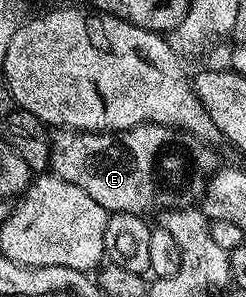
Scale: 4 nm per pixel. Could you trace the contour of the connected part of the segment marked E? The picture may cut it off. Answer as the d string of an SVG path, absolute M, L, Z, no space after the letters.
M136 125L120 133L57 129L49 142L49 169L52 176L87 191L110 214L149 215L153 208L194 208L219 168L217 153L214 146L169 125Z

